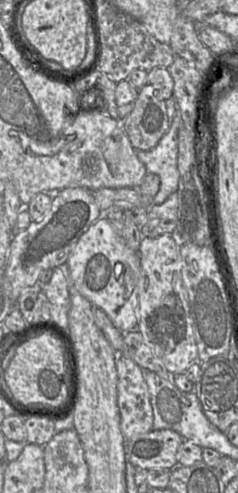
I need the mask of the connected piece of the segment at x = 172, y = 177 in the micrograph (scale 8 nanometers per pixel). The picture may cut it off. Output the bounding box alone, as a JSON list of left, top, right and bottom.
[136,105,181,205]

